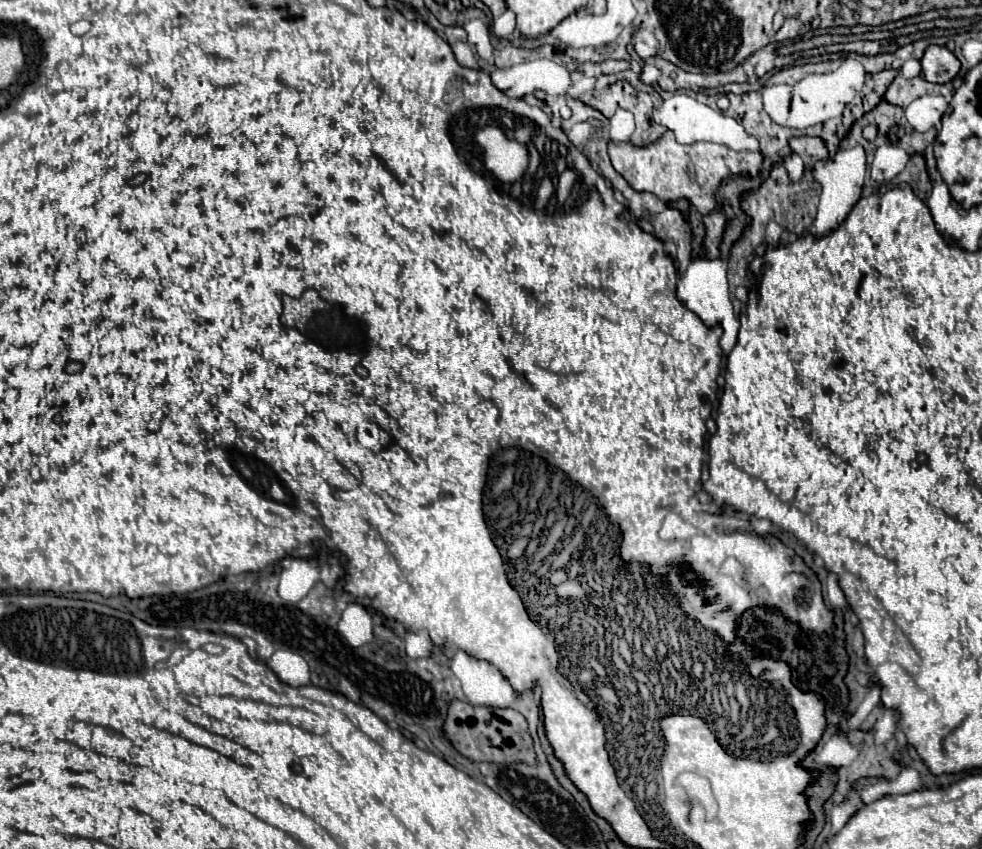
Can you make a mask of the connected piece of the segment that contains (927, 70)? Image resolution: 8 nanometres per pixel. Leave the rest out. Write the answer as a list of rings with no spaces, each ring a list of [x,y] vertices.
[[[929,45],[923,59],[923,77],[931,83],[949,83],[959,73],[959,59],[947,49],[939,45]]]

